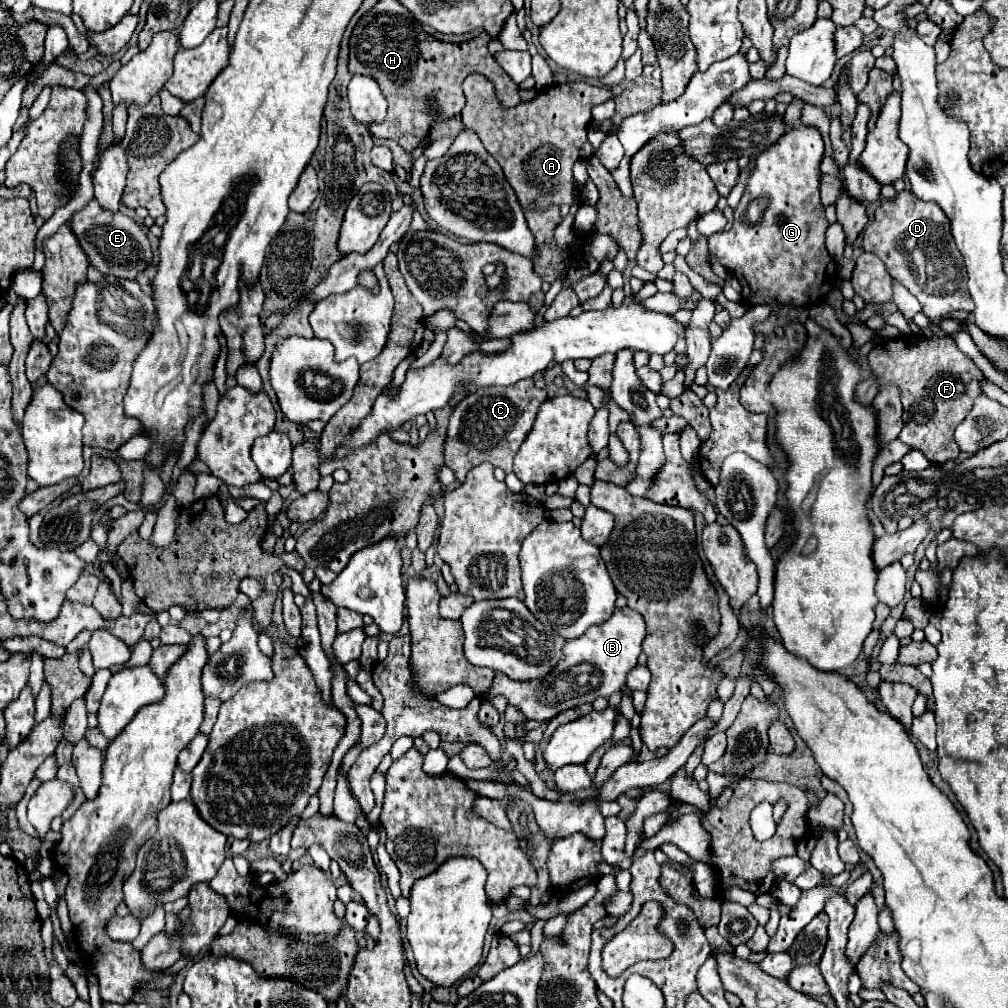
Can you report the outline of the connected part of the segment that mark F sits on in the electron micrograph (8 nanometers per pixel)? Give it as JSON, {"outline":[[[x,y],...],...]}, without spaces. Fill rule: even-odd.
{"outline":[[[902,335],[898,339],[882,341],[868,353],[872,373],[880,385],[894,381],[902,391],[904,429],[900,441],[918,449],[934,465],[956,459],[960,449],[954,441],[954,429],[970,413],[972,401],[982,393],[978,379],[982,371],[966,357],[952,339],[928,339],[922,335]]]}

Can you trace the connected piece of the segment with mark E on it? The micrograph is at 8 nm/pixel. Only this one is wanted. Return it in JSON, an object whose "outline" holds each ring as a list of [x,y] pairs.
{"outline":[[[92,199],[84,209],[76,211],[68,225],[76,235],[80,247],[84,249],[90,265],[102,275],[114,275],[118,279],[136,279],[154,261],[152,245],[142,225],[120,211],[106,211],[96,199]]]}

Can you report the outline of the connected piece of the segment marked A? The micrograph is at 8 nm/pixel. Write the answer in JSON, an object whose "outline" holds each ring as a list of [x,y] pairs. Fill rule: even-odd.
{"outline":[[[468,75],[464,79],[464,95],[466,107],[462,121],[482,139],[486,151],[500,163],[520,207],[542,213],[552,205],[578,205],[580,199],[572,169],[576,161],[588,161],[594,155],[586,139],[590,111],[594,105],[612,99],[608,87],[574,81],[540,91],[532,101],[520,103],[518,107],[504,107],[496,97],[492,81],[484,75]]]}

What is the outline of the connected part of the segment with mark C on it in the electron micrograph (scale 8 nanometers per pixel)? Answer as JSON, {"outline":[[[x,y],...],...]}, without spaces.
{"outline":[[[524,379],[514,387],[484,387],[470,395],[470,399],[462,399],[448,419],[444,443],[444,463],[454,471],[456,481],[464,483],[466,473],[484,461],[504,469],[504,473],[512,473],[512,459],[532,429],[536,413],[546,399],[546,387],[538,389],[532,379]]]}

